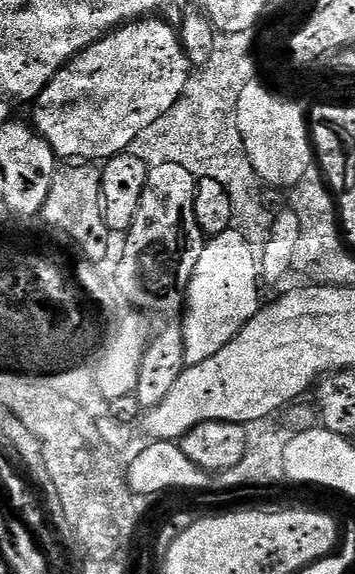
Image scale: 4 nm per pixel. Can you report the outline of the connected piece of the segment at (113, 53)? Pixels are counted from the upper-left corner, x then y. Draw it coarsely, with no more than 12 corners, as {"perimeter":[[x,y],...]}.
{"perimeter":[[136,19],[33,104],[60,160],[106,161],[177,105],[176,28]]}

